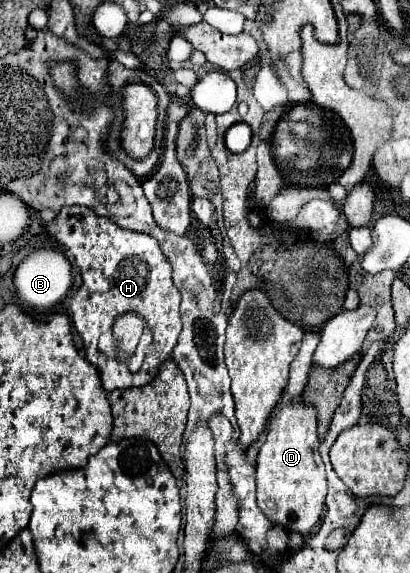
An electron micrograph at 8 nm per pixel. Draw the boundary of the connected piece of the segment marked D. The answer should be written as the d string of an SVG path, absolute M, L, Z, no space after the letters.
M293 402L291 406L283 406L271 418L267 440L259 450L257 456L257 506L261 512L275 524L281 524L289 532L309 534L313 526L321 520L325 496L327 496L327 482L323 462L319 460L319 438L317 438L317 414L315 408L305 406L303 402Z

